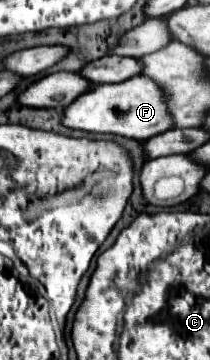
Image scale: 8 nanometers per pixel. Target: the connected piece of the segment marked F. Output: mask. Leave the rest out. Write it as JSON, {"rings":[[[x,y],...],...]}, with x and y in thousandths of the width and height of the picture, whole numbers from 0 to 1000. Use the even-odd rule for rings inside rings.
{"rings":[[[652,208],[548,236],[452,236],[443,253],[367,269],[310,303],[300,347],[433,369],[529,369],[681,392],[824,358],[824,336],[795,308],[795,264],[729,219],[690,208]]]}

